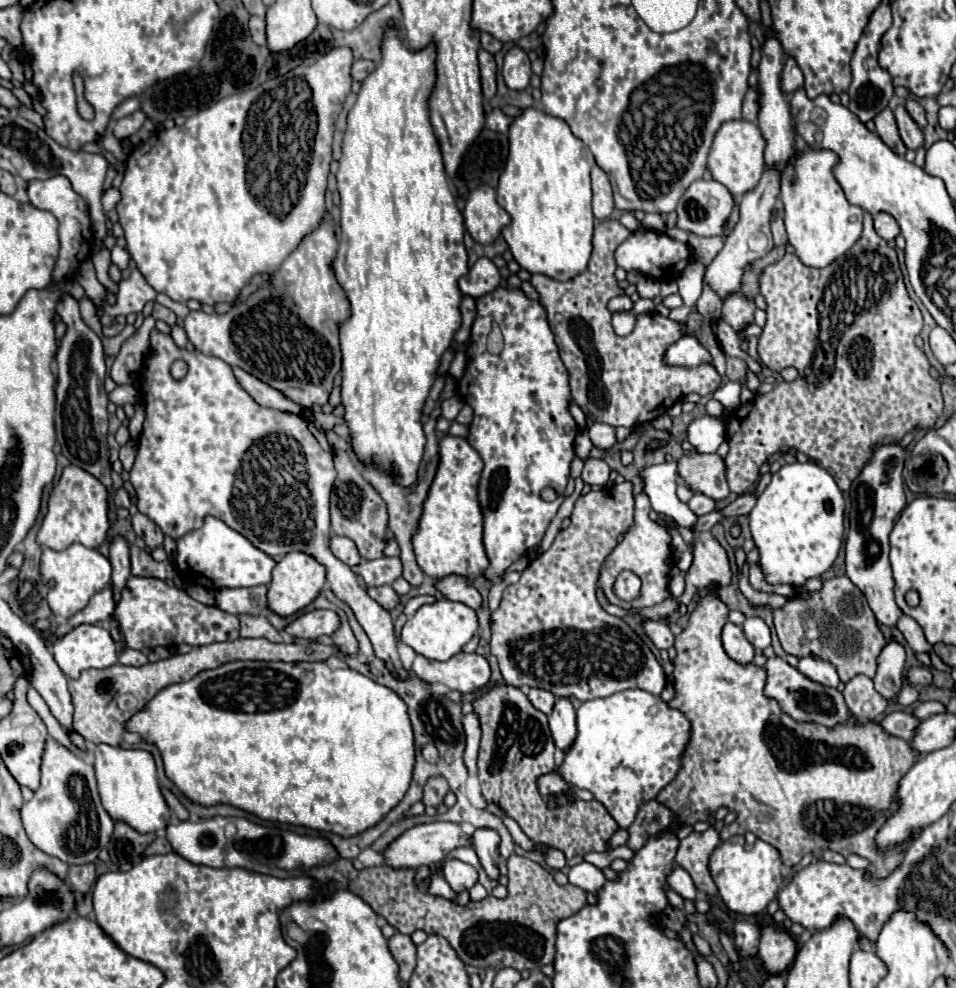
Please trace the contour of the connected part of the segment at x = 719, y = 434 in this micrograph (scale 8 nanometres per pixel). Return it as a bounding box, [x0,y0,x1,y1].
[686,416,726,454]

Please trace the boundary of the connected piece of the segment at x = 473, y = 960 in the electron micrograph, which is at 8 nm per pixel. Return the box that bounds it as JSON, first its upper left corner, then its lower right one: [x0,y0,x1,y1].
[310,854,586,972]

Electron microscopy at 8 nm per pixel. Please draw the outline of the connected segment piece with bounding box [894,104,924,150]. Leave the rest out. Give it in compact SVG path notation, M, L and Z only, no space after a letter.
M900 104L896 106L894 110L894 116L896 116L896 122L898 122L898 130L900 130L900 136L906 144L906 148L910 150L918 150L924 146L924 132L922 128L910 118L910 114L906 112L906 108Z

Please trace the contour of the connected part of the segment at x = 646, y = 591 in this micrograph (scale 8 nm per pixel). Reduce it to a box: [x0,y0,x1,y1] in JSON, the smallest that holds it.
[598,492,672,610]

